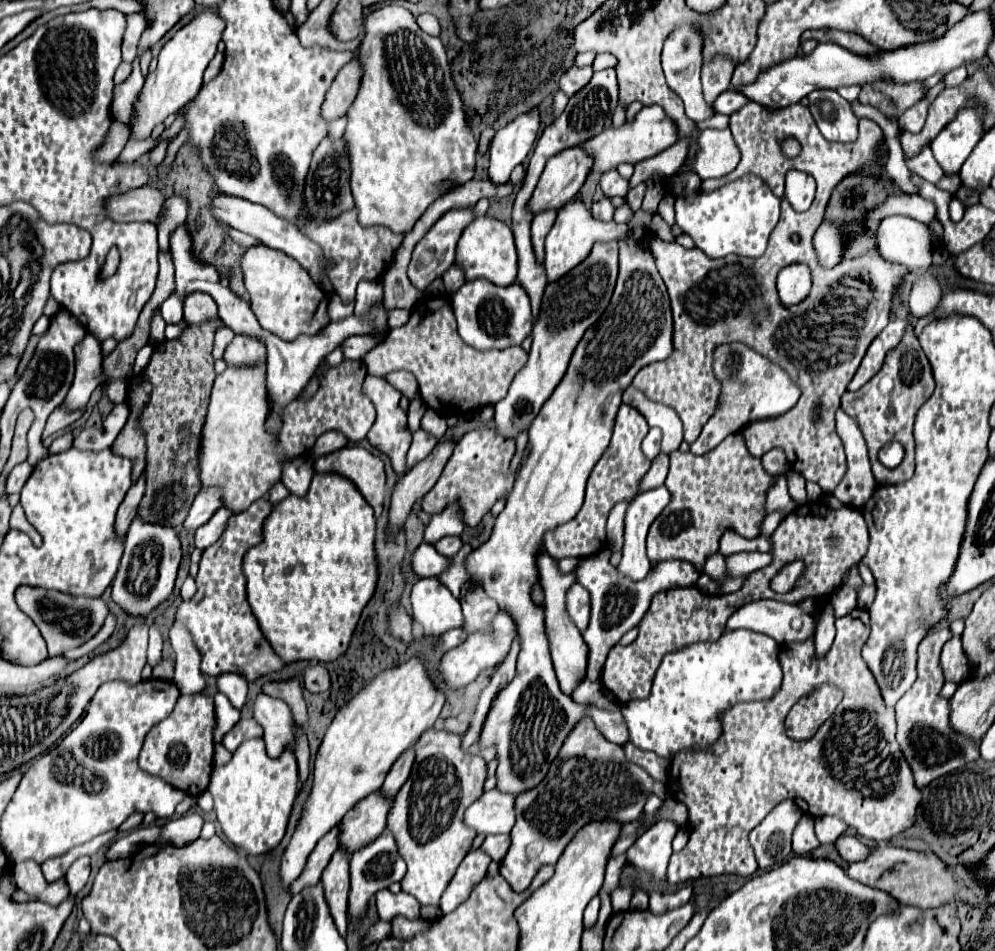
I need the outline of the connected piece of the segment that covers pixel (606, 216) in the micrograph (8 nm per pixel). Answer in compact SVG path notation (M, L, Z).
M604 197L604 199L596 201L596 203L592 203L592 215L598 221L612 221L612 217L614 217L614 205L610 203L610 199Z

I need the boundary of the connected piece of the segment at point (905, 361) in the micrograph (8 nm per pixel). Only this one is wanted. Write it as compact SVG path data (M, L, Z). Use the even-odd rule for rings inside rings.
M898 293L894 295L894 309L890 313L890 319L904 319L908 323L902 341L888 353L882 369L862 389L858 389L854 393L846 391L842 395L842 409L850 417L854 417L856 423L860 425L860 431L868 443L872 473L880 485L902 483L914 475L914 437L912 437L914 415L920 409L920 405L934 391L934 377L930 373L930 361L926 361L926 355L922 353L920 341L914 333L912 313L908 311L908 307L904 303L898 303L896 299L898 299ZM890 441L898 441L906 449L902 463L894 469L886 469L878 459L878 451Z

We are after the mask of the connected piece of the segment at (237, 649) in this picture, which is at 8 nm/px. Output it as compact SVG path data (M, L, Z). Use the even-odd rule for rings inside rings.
M262 497L246 511L230 517L230 525L226 525L222 537L202 553L200 571L196 577L196 595L190 601L184 601L176 611L176 619L182 621L182 625L186 625L194 637L194 645L202 657L200 669L206 675L214 677L218 673L232 671L242 675L246 681L254 681L256 677L276 671L284 665L264 639L256 617L250 611L246 601L246 579L240 569L244 553L252 545L260 543L262 521L270 513L270 507L272 503Z

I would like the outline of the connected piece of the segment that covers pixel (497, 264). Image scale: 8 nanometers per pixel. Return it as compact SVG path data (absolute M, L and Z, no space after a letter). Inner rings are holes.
M484 215L474 219L462 233L458 247L456 247L456 265L464 271L466 281L474 279L488 279L494 285L506 287L516 281L518 265L516 265L516 249L514 249L514 237L512 229L498 217Z

